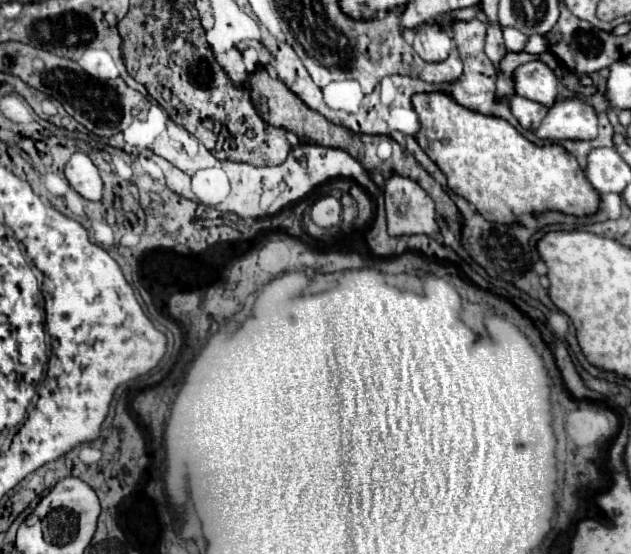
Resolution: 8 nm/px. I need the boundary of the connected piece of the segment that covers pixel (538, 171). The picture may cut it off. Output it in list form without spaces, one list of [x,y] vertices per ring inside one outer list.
[[[444,92],[412,96],[412,104],[422,124],[416,136],[418,144],[446,174],[448,188],[472,202],[486,220],[514,226],[522,214],[556,210],[592,216],[598,212],[600,194],[588,184],[584,170],[566,148],[536,146],[506,120],[460,108]]]

